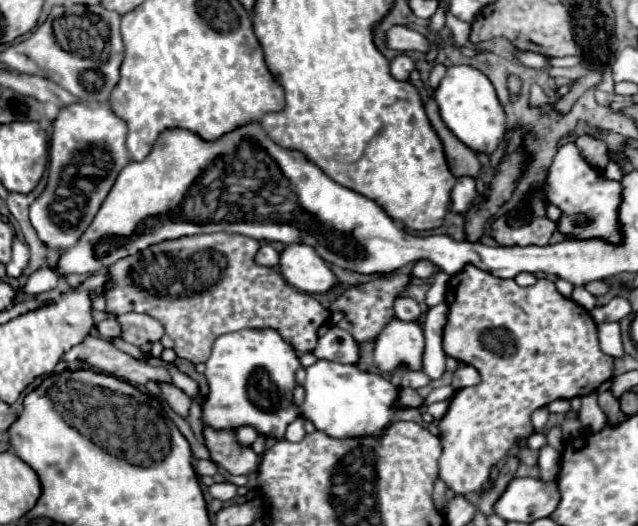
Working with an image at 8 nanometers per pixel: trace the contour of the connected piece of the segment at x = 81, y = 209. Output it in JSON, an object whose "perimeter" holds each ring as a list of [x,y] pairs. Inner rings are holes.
{"perimeter":[[[74,103],[64,107],[50,139],[48,185],[30,205],[30,221],[38,237],[56,249],[70,249],[90,227],[102,201],[110,193],[122,167],[130,163],[126,147],[126,123],[104,105]]]}

